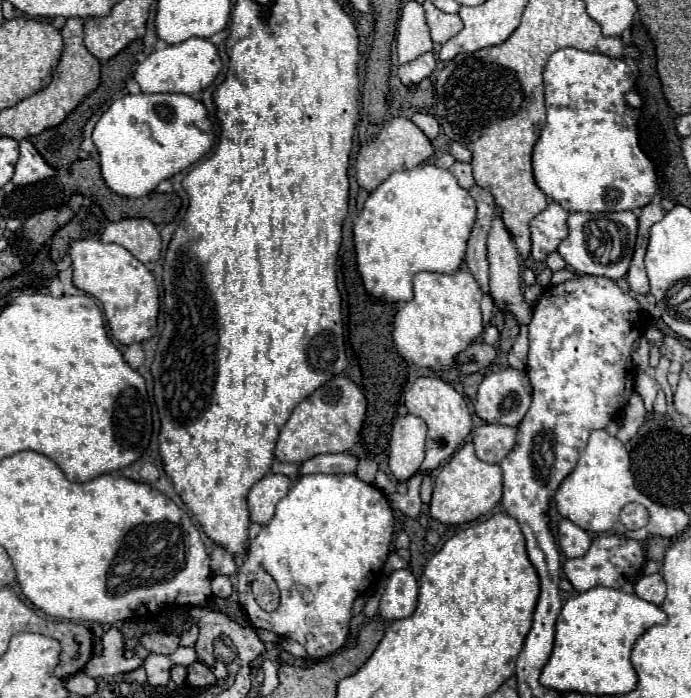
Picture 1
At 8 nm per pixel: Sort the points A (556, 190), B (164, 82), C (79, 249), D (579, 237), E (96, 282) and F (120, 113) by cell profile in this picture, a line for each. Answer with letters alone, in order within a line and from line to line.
A
B
C E
D
F

